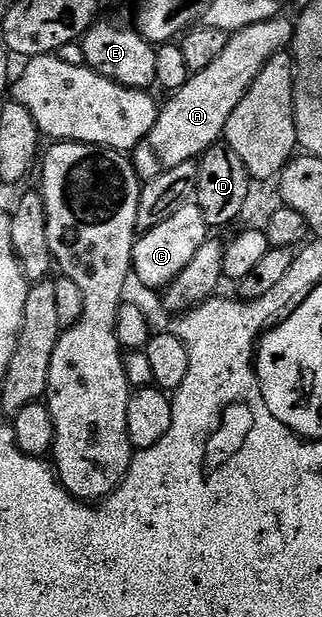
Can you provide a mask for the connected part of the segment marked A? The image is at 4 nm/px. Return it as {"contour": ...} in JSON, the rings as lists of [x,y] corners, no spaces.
{"contour":[[[279,16],[264,24],[252,24],[252,28],[244,28],[240,32],[230,35],[228,48],[224,48],[224,52],[210,67],[191,73],[188,84],[184,84],[184,88],[173,91],[167,97],[170,99],[164,102],[159,109],[158,119],[152,132],[148,132],[148,136],[143,142],[132,151],[134,171],[138,173],[143,183],[152,181],[156,176],[160,176],[180,164],[201,159],[208,147],[215,145],[225,135],[228,116],[232,116],[232,112],[236,112],[236,104],[240,104],[240,100],[244,100],[248,88],[252,88],[256,76],[260,76],[264,64],[268,64],[270,57],[283,53],[293,43],[295,29],[293,21],[290,23],[286,16]]]}

